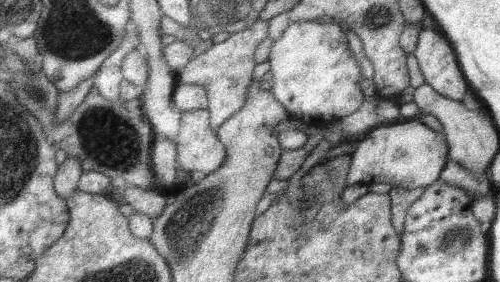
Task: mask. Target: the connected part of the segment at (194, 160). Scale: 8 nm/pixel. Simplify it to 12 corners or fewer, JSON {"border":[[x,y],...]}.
{"border":[[208,109],[182,111],[174,139],[182,171],[214,173],[226,147]]}

